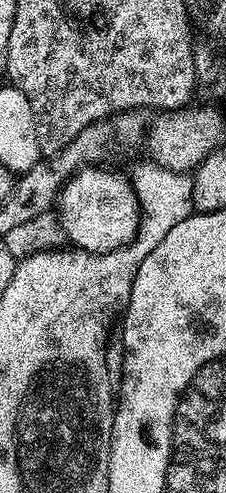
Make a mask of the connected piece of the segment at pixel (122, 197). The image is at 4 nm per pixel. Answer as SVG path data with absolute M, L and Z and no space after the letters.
M84 167L70 177L59 190L57 198L57 224L62 236L67 237L72 246L82 249L85 253L108 253L127 245L139 230L139 202L135 200L135 191L131 188L130 180L124 176L115 177L111 173L102 173L99 167Z

